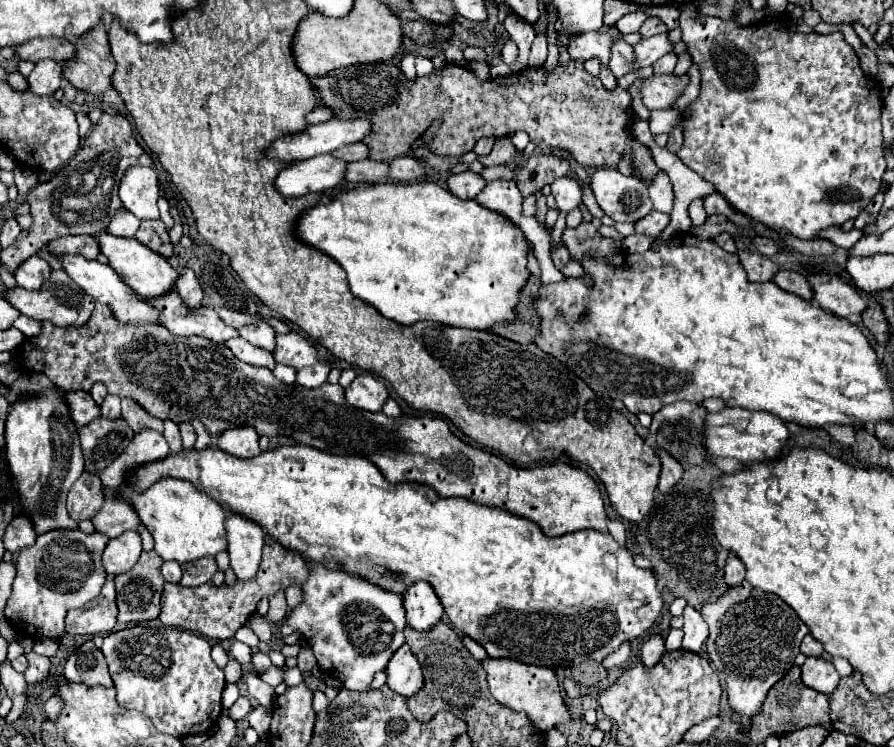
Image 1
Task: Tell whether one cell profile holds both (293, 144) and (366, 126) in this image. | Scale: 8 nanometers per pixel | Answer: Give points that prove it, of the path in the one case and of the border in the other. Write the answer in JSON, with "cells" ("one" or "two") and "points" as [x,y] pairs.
{"cells":"one","points":[[315,142]]}

